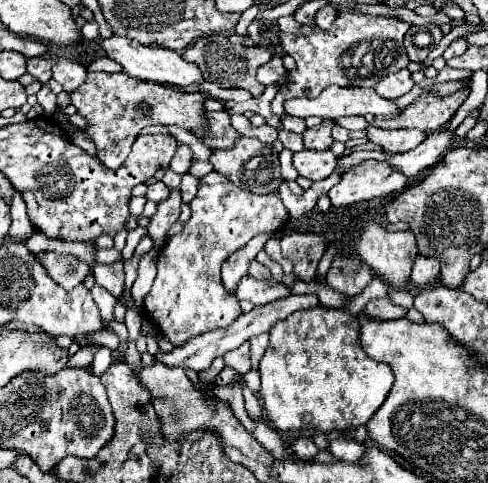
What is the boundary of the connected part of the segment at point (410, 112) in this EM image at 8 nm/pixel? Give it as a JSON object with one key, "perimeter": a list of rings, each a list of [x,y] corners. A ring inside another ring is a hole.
{"perimeter":[[[470,77],[464,81],[466,89],[460,89],[458,93],[446,97],[424,93],[394,119],[376,119],[372,125],[382,129],[420,129],[424,133],[438,131],[442,125],[446,125],[452,119],[458,107],[466,101],[470,93]]]}

